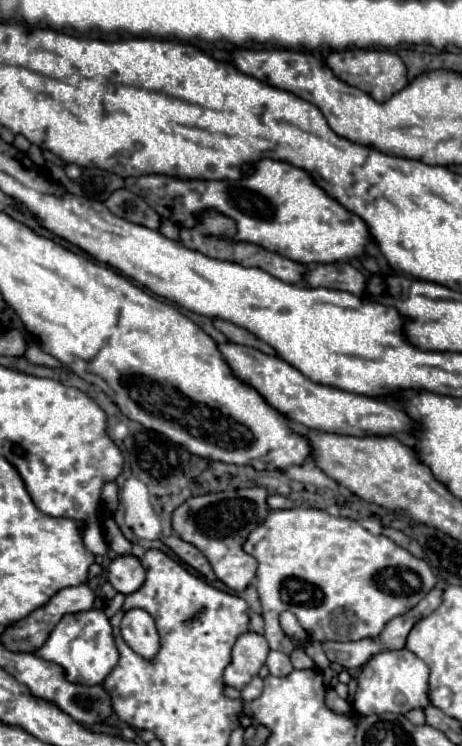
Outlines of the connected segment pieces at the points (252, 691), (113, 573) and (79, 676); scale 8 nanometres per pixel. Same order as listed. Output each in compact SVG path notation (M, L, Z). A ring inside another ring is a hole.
M256 675L256 677L242 689L242 701L250 703L250 701L254 701L256 697L260 697L260 693L262 693L262 679Z
M120 555L108 567L108 581L124 595L134 593L144 583L144 567L134 555Z
M88 609L78 613L68 613L60 619L56 629L50 633L48 641L36 651L42 659L58 663L64 667L68 681L82 685L98 685L114 669L118 661L118 649L114 645L114 633L110 619L102 609Z

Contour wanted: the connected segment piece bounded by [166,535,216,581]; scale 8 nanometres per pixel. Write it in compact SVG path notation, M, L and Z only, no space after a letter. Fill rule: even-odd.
M170 535L170 537L166 539L166 545L168 545L184 563L188 563L188 565L190 565L192 569L196 569L200 575L204 575L208 581L214 581L214 579L216 579L216 575L214 575L214 571L212 571L212 567L210 567L210 563L208 563L208 559L202 555L200 549L196 549L194 545L182 541L178 535Z

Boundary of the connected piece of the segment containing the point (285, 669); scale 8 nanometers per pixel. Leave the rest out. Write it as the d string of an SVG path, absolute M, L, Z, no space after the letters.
M270 651L266 665L268 665L268 669L270 669L272 675L288 675L292 671L290 657L284 655L284 653L280 653L280 651Z

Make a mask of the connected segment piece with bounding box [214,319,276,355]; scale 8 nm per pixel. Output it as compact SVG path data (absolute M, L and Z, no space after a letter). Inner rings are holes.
M214 319L214 325L216 325L216 329L220 329L220 331L222 331L222 333L228 337L228 341L232 341L232 343L246 345L246 347L258 349L258 351L268 353L268 355L276 355L276 351L274 351L274 349L272 349L268 343L264 343L264 341L262 341L262 339L258 339L256 335L248 333L244 327L232 325L232 323L222 321L222 319Z

